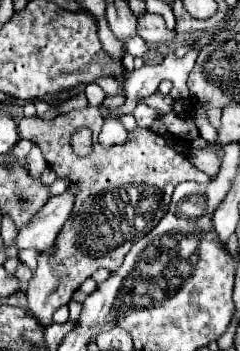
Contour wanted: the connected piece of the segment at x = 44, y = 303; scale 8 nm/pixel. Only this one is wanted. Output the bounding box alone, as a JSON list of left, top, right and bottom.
[19,106,213,330]

